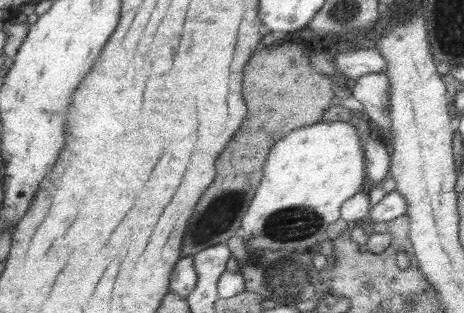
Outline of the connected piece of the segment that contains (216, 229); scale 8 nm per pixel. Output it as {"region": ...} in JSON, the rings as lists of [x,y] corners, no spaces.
{"region":[[[276,41],[262,49],[255,50],[251,59],[247,61],[243,69],[243,101],[246,105],[246,115],[239,127],[239,131],[233,135],[233,139],[227,143],[227,147],[221,151],[219,159],[215,161],[215,179],[207,187],[207,191],[201,195],[193,215],[187,221],[185,233],[183,233],[183,243],[181,243],[181,253],[183,256],[192,256],[194,253],[209,247],[224,243],[229,237],[239,232],[242,215],[247,211],[253,193],[259,185],[261,173],[263,173],[263,161],[271,149],[271,145],[283,137],[287,131],[317,123],[323,112],[332,105],[331,98],[335,89],[332,78],[327,75],[313,71],[309,63],[309,49],[297,43],[281,43]]]}

